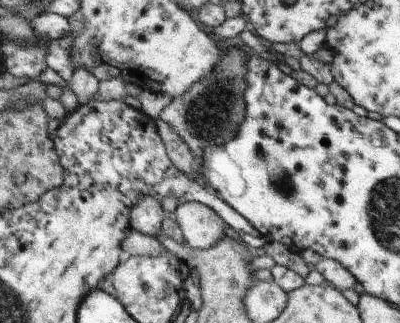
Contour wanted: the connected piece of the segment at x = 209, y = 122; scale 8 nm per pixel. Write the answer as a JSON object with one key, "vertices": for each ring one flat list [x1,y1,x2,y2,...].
{"vertices":[[231,48,222,55,222,60,212,69,208,76,202,77,181,97,172,98,172,102,161,112,161,117,188,143,196,157,196,178,207,187,204,170,204,150,208,147,225,145,240,133,245,121,248,103,245,94,248,91,246,76,252,51,248,53,239,48]]}

